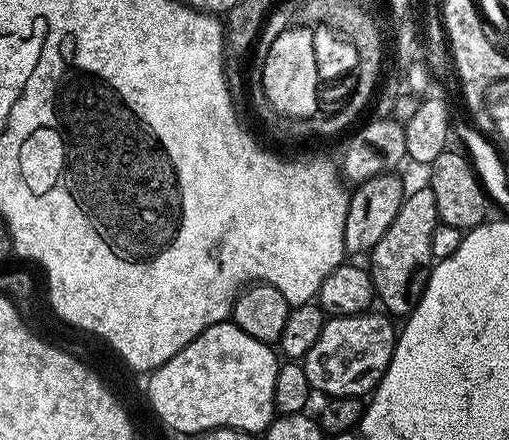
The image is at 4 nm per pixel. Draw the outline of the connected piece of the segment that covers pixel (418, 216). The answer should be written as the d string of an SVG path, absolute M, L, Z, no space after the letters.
M430 187L419 189L419 193L406 195L399 205L399 213L395 213L395 221L387 225L387 233L383 233L373 250L368 252L367 270L373 279L376 298L390 316L408 317L419 305L429 273L435 266L431 237L438 222L435 193Z

